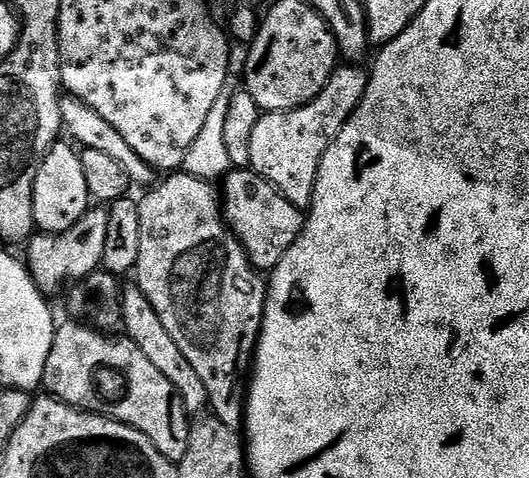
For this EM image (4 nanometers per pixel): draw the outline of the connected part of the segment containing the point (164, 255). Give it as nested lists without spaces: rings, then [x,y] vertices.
[[[183,171],[173,172],[165,177],[168,178],[164,182],[161,180],[159,183],[153,184],[145,192],[149,193],[144,198],[139,198],[138,201],[138,223],[142,227],[142,240],[138,246],[138,263],[134,270],[134,281],[146,295],[146,299],[150,299],[154,311],[158,311],[158,319],[162,319],[162,324],[165,325],[166,331],[170,331],[170,336],[174,338],[174,343],[178,343],[182,355],[186,355],[187,361],[190,362],[190,367],[194,367],[194,371],[198,371],[198,376],[202,378],[202,383],[206,383],[211,416],[216,417],[222,423],[226,423],[226,427],[239,430],[244,423],[244,407],[246,404],[242,385],[240,389],[240,377],[247,378],[254,364],[256,345],[260,341],[260,328],[264,322],[264,308],[268,298],[268,283],[265,274],[252,266],[246,251],[242,247],[242,243],[232,234],[232,230],[228,228],[222,212],[221,198],[218,196],[217,190],[216,193],[212,190],[215,189],[213,182],[200,181],[198,178],[191,177],[189,173]]]

